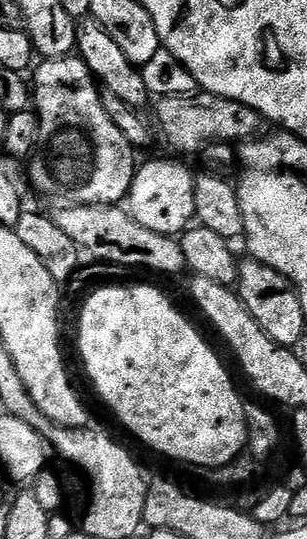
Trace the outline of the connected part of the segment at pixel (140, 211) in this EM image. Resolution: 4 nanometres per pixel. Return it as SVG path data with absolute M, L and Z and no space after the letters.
M148 161L137 168L130 183L126 208L130 216L146 231L158 231L158 235L176 237L193 224L196 215L194 191L196 177L184 165L176 161Z

